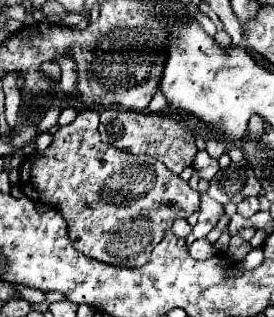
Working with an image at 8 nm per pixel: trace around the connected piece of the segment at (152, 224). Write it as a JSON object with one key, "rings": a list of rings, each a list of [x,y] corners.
{"rings":[[[81,110],[71,124],[61,126],[53,134],[53,142],[45,152],[33,152],[25,156],[19,168],[17,184],[27,198],[45,208],[55,208],[65,218],[69,238],[73,242],[79,240],[79,246],[75,246],[79,252],[111,266],[141,268],[145,262],[149,262],[151,250],[157,246],[157,242],[161,242],[173,222],[199,210],[199,194],[159,160],[149,156],[131,156],[123,150],[103,144],[97,128],[99,112]]]}

